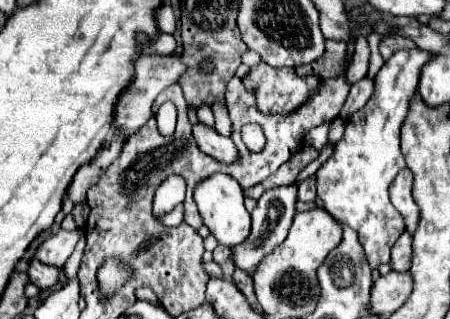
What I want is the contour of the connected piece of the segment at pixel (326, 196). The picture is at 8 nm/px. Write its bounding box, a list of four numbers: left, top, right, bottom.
[316,50,432,268]

